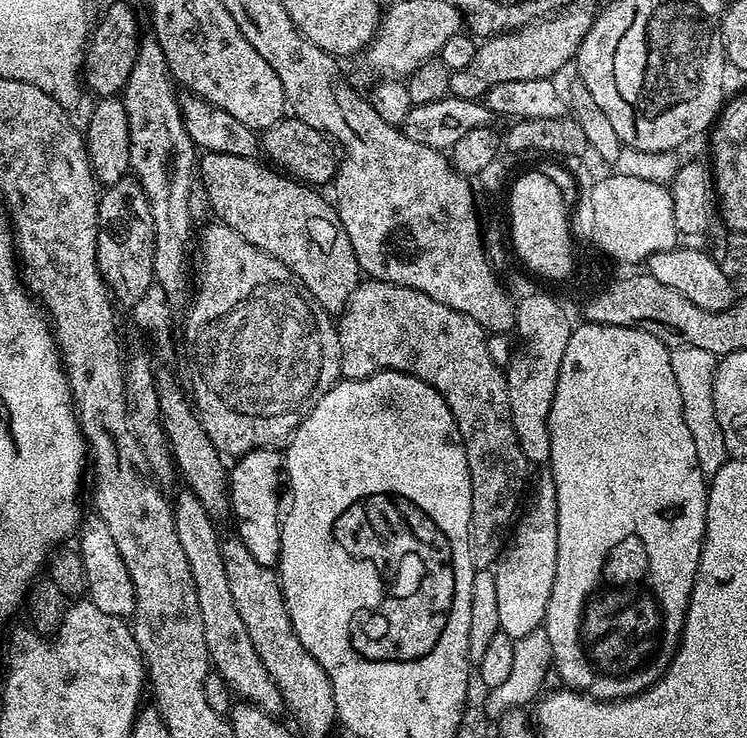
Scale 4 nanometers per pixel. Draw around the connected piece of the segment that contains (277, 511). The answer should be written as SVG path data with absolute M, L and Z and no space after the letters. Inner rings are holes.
M255 448L253 452L239 457L231 465L228 473L228 497L232 499L232 516L236 520L235 535L254 554L256 562L262 566L276 568L280 563L280 526L282 523L282 504L280 508L280 484L282 488L282 473L285 471L283 455L276 448Z

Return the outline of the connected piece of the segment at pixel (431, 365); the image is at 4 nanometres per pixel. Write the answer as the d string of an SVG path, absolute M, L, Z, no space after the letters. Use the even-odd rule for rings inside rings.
M368 278L356 287L354 294L350 294L347 306L344 308L343 312L339 313L336 333L338 334L338 342L340 343L340 374L343 379L364 380L367 376L372 376L378 370L407 370L411 375L417 376L422 382L426 382L431 388L438 390L444 395L444 401L448 403L450 410L454 414L454 422L458 426L460 437L464 443L466 462L470 466L470 482L472 483L472 523L470 525L472 567L476 570L491 569L498 560L498 548L496 552L496 535L498 535L508 523L508 527L513 523L514 517L521 507L522 497L525 495L524 483L528 480L530 463L522 452L522 446L519 445L518 434L515 433L514 426L511 424L511 410L510 402L507 398L507 378L505 376L505 369L496 365L493 359L490 358L490 351L487 350L488 336L486 335L486 329L478 322L474 322L474 318L470 318L466 314L462 314L458 310L454 310L450 306L446 306L442 302L438 302L434 298L422 294L418 290L404 288L401 284L389 284L387 280L374 280Z

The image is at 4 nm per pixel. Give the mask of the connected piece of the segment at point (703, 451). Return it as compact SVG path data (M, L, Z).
M676 348L672 352L674 378L678 382L678 394L682 394L682 414L686 418L686 426L690 426L690 438L694 438L694 450L698 453L698 466L706 478L718 474L722 466L730 459L723 441L723 432L718 424L714 410L714 378L717 357L706 350L697 348Z

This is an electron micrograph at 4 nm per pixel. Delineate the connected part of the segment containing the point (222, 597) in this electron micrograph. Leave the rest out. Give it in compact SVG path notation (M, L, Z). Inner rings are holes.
M181 490L176 500L174 496L172 517L178 530L178 542L182 542L186 562L190 562L192 567L192 577L198 594L198 610L202 614L202 630L206 634L211 667L220 673L221 678L241 701L254 704L264 712L283 713L285 706L282 694L266 670L258 650L254 650L254 642L250 642L250 634L246 634L246 626L238 615L238 606L234 606L230 582L226 582L226 566L222 562L220 549L222 536L221 533L216 533L217 525L212 517L206 514L202 502L198 502L195 494L187 490Z

